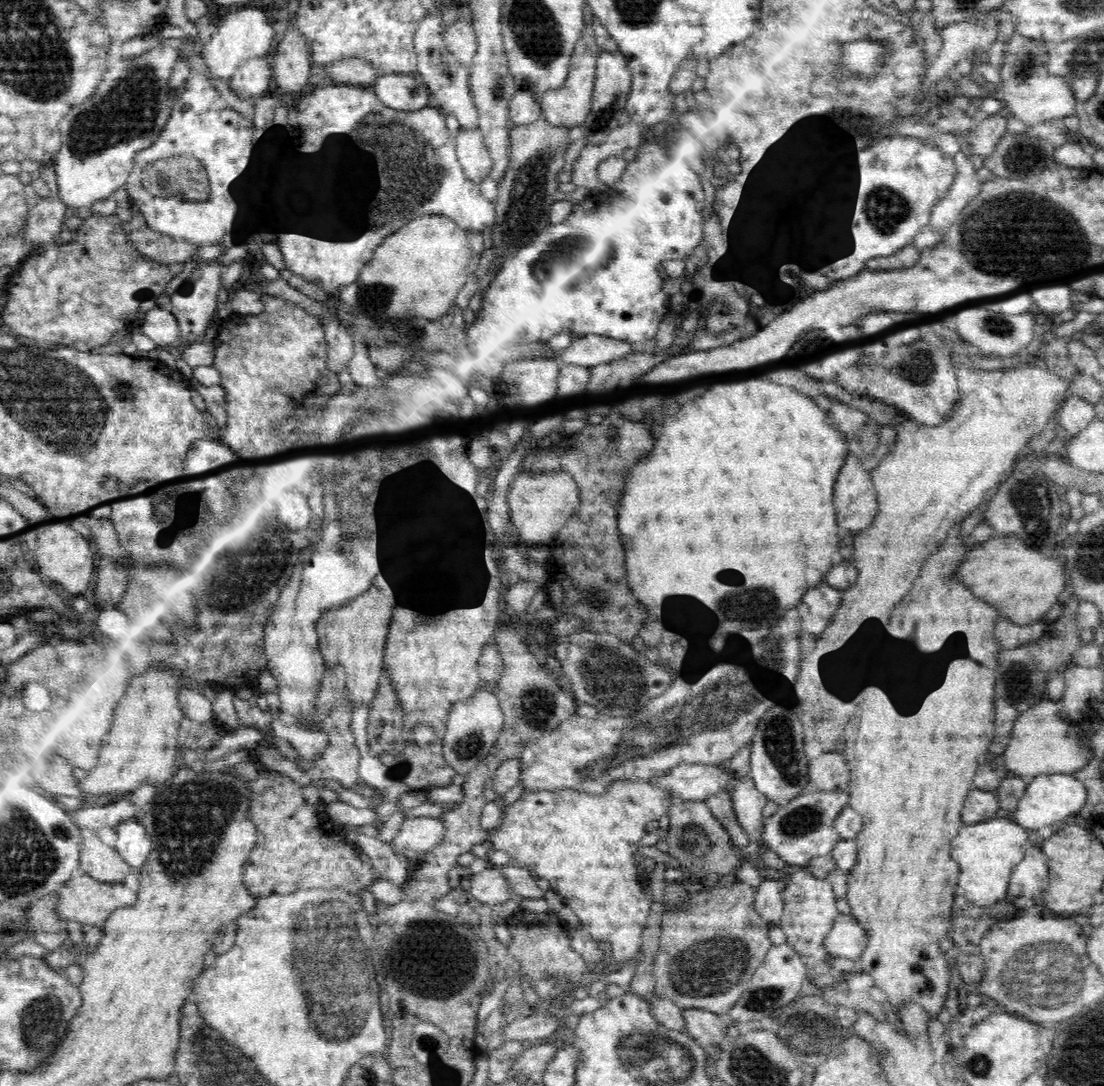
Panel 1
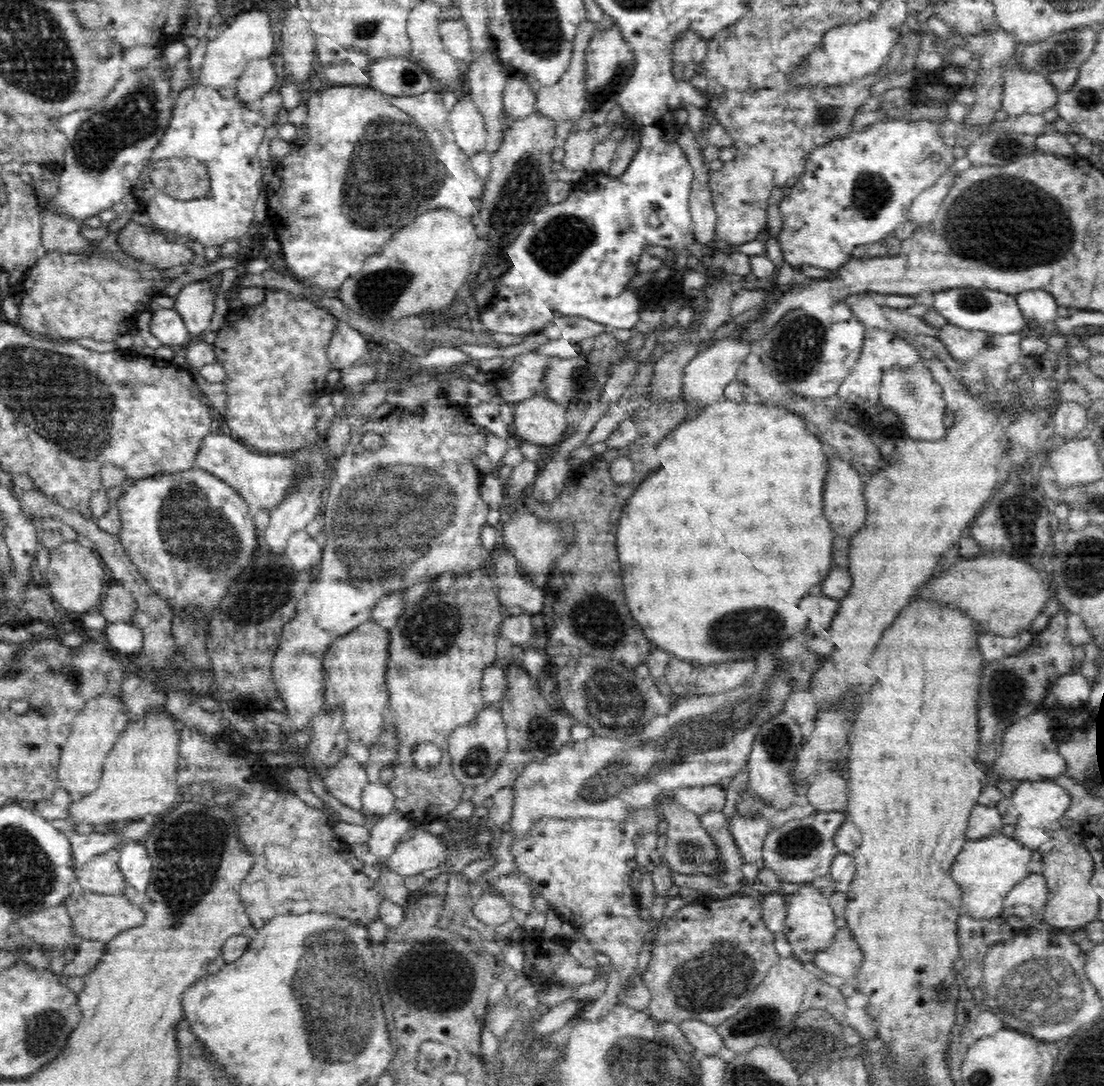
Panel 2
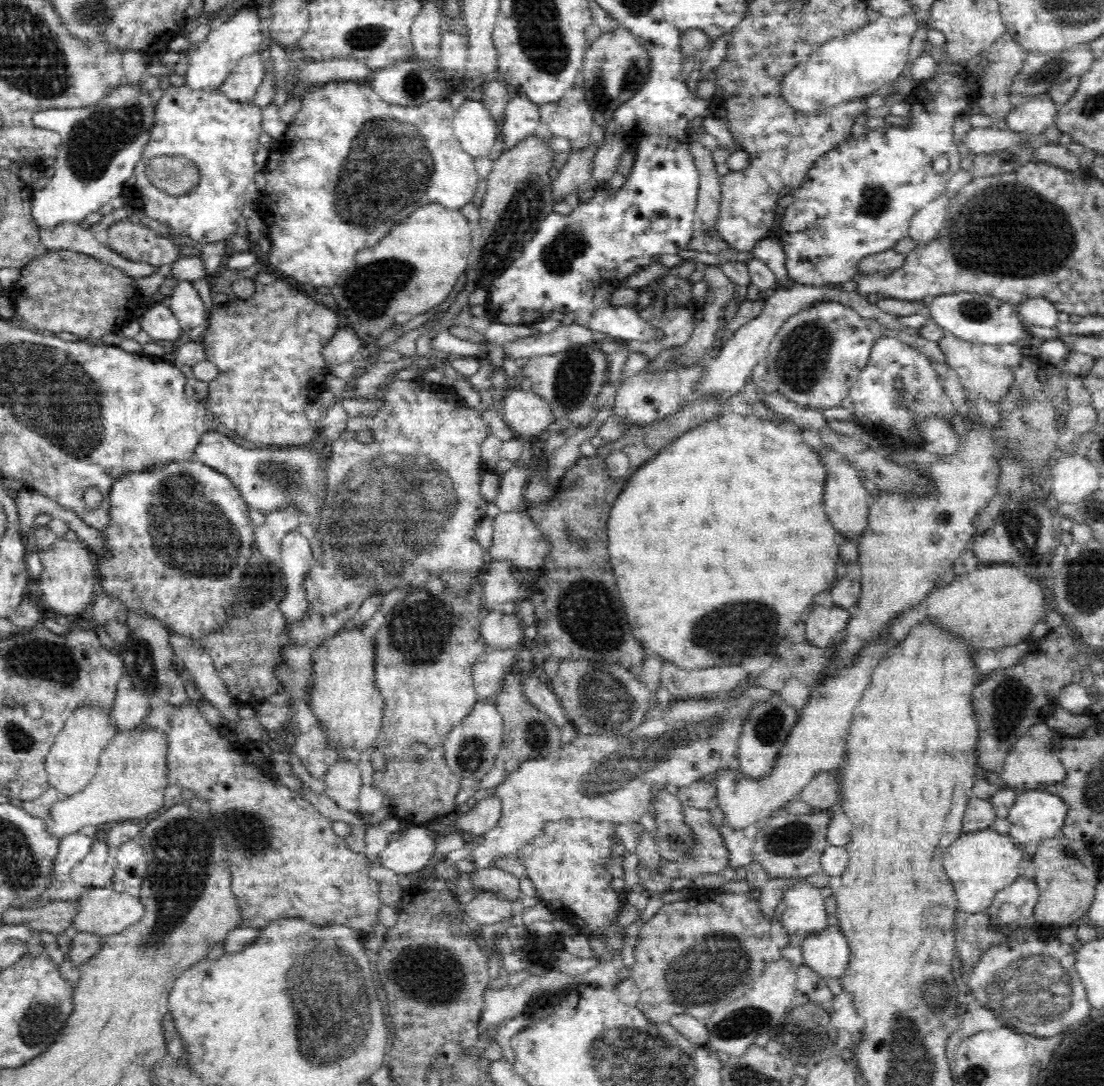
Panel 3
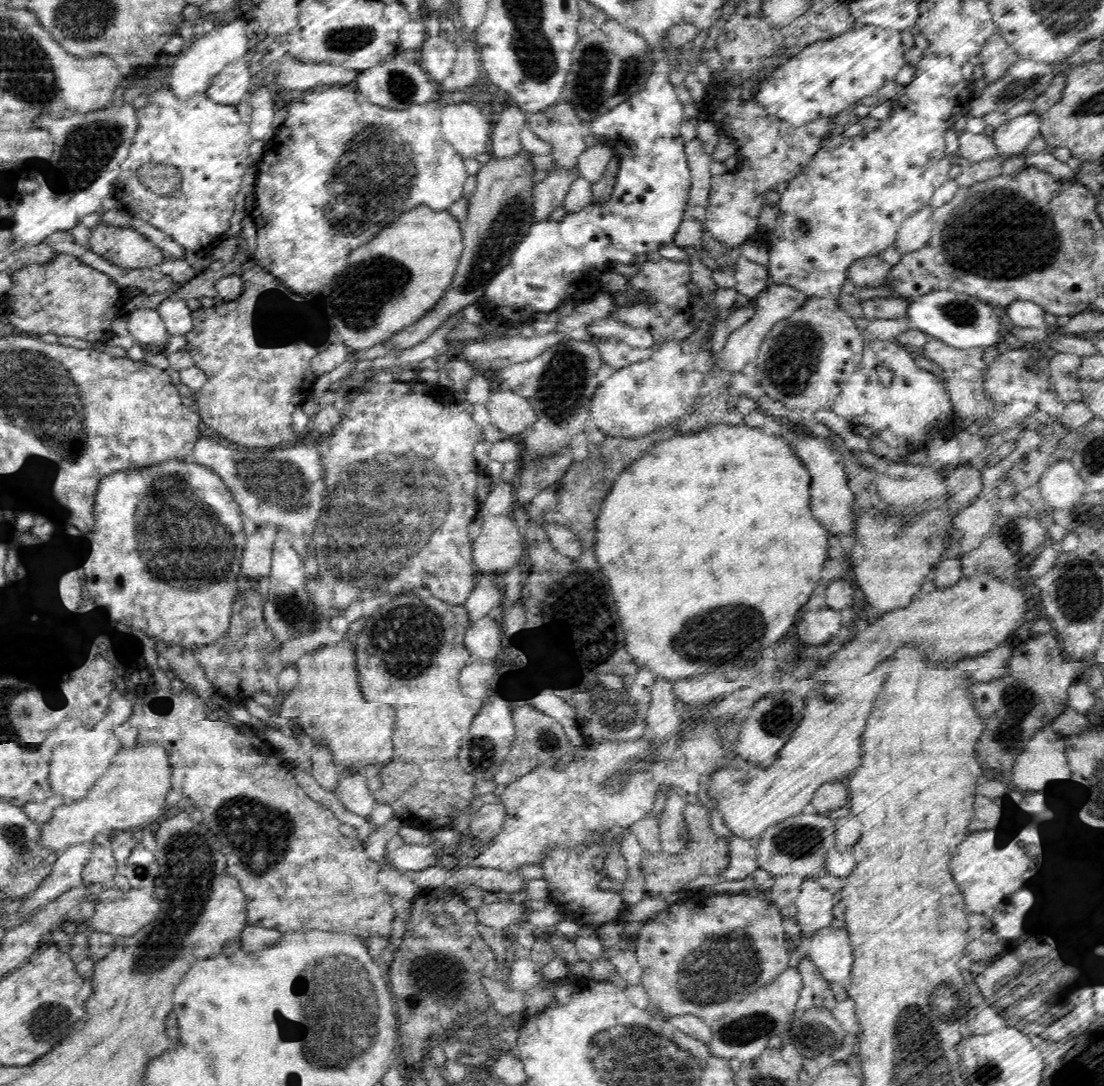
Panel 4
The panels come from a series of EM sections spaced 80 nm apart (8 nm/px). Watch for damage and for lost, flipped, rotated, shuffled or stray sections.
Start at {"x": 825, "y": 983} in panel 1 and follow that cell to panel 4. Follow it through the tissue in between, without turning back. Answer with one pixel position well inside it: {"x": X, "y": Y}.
{"x": 816, "y": 905}

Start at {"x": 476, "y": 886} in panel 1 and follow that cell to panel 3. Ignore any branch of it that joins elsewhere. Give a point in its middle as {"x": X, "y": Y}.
{"x": 486, "y": 909}

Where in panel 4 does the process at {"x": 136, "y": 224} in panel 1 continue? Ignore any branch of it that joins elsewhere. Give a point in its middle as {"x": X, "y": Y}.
{"x": 122, "y": 245}

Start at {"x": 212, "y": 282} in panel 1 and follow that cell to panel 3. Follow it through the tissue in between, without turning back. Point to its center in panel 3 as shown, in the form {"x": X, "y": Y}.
{"x": 187, "y": 306}

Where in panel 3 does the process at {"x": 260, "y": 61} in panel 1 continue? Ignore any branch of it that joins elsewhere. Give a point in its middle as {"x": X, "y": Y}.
{"x": 243, "y": 84}

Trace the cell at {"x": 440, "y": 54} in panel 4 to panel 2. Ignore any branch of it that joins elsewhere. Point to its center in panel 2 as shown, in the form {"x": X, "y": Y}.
{"x": 454, "y": 35}

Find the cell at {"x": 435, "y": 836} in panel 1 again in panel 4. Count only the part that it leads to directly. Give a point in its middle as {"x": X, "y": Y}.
{"x": 410, "y": 857}

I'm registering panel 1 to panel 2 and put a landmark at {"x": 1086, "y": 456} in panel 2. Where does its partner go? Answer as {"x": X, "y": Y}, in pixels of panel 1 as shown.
{"x": 1094, "y": 448}

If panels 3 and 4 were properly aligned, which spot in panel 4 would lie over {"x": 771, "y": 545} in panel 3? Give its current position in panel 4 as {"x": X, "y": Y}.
{"x": 761, "y": 546}

